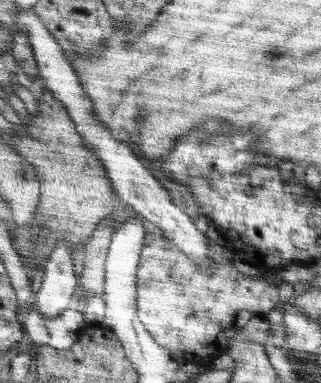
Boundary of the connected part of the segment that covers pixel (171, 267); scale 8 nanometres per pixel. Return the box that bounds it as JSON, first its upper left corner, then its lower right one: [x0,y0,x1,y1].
[136,227,279,367]

